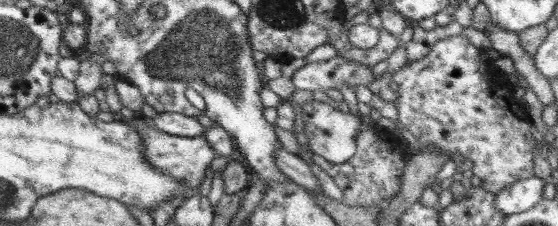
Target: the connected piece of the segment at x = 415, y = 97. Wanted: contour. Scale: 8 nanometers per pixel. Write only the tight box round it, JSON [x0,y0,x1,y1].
[291,36,536,193]

